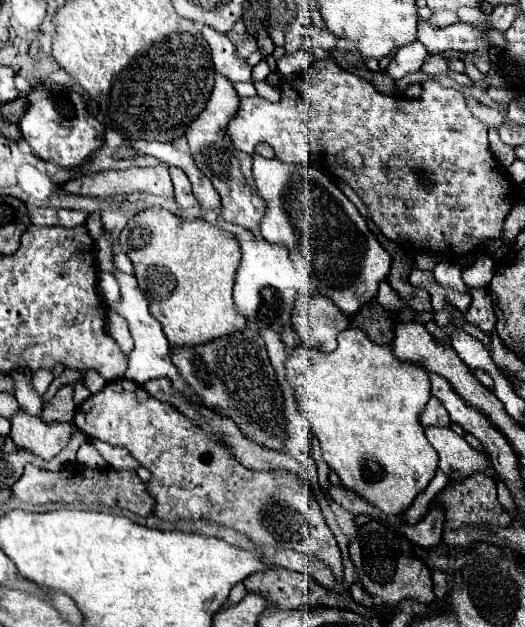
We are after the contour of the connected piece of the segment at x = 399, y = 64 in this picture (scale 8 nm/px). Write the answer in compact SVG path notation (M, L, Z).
M413 41L409 47L401 47L401 51L397 51L397 55L387 67L387 73L393 79L403 79L405 75L419 71L425 59L427 59L425 47L419 41Z

